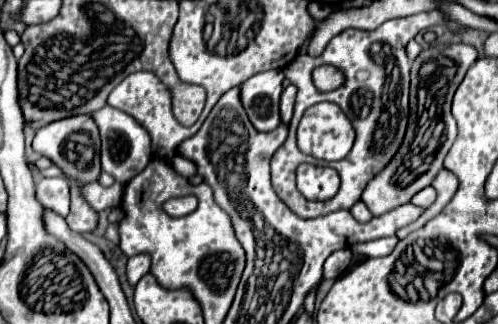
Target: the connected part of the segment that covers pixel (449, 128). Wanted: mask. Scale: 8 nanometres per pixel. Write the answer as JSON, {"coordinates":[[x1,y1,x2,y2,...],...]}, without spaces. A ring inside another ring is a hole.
{"coordinates":[[441,44,441,60,415,60,411,66,411,114,409,114,409,126,407,126,407,134,405,134,405,142,401,144,399,152,395,154,395,158,391,160,391,164,381,170,365,188,361,200,365,202,365,206,371,210,373,216,381,216,397,206,403,206,407,202,411,202,411,198,423,190,425,186,431,186,433,176,437,176,437,172,441,172,443,168,443,160,449,152,449,148,453,146,453,140,457,136,457,124,453,120,451,114,451,98,457,90,457,86,461,84,465,72,469,70,469,66,477,60,477,50,473,46,467,44],[423,66,431,66,429,72,421,72]]}

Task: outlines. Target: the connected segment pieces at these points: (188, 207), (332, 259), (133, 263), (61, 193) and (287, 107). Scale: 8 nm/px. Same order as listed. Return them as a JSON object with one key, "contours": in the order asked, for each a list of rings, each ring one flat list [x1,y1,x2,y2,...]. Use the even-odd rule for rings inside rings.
{"contours":[[[193,195,168,200,163,209,171,217,185,216,197,208,198,200]],[[349,248,333,252,323,264,323,276,339,276,345,270,349,260,351,260,351,250]],[[142,253,130,257,126,265,126,276,131,286,135,286,150,271,151,257,147,253]],[[41,178,37,182,37,200,41,206,55,210,61,216,69,214,69,186,63,178]],[[285,88,283,94,281,94,281,120,283,120,285,124,289,124,289,120,291,120,291,116,293,116,295,96,297,96,297,90,295,90,295,88]]]}

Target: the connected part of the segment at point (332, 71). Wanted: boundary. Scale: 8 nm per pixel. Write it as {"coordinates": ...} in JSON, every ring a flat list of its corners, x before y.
{"coordinates":[[319,66,313,70,313,80,317,90,331,92,331,90,337,90,339,84,343,82,343,72,335,66]]}

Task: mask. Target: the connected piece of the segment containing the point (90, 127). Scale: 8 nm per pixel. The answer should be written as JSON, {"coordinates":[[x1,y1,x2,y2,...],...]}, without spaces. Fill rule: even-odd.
{"coordinates":[[79,114,79,116,69,116,65,120,47,124,45,128,39,128,33,138,33,150,39,152,41,156,51,158,71,178,77,178,81,182,95,182,101,174,99,142,101,142,99,128,95,120,89,114]]}

